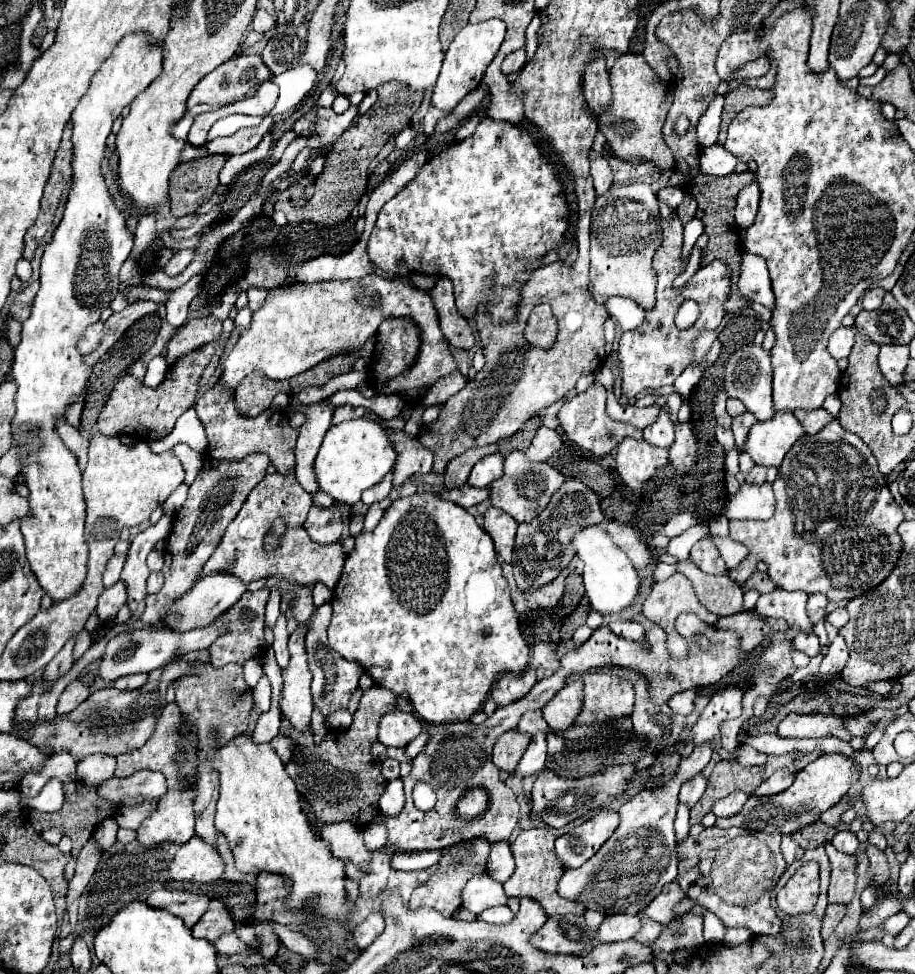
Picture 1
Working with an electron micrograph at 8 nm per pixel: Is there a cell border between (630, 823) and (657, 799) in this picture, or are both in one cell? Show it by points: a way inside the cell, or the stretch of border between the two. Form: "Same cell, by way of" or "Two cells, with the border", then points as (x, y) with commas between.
Same cell, by way of (635, 823)

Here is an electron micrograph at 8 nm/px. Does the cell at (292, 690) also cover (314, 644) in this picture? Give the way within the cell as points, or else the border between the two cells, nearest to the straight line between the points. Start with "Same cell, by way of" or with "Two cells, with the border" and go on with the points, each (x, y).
Two cells, with the border (304, 632), (305, 651), (307, 654), (308, 666), (312, 673), (312, 683), (310, 686), (310, 690), (313, 698), (314, 707)

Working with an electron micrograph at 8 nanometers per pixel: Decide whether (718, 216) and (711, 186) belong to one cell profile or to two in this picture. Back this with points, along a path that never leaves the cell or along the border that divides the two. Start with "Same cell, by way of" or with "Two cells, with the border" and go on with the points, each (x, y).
Same cell, by way of (716, 201)

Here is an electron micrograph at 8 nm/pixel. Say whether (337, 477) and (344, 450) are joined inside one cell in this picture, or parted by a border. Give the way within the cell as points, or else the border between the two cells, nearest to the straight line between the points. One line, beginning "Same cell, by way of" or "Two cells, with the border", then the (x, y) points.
Same cell, by way of (345, 464)

